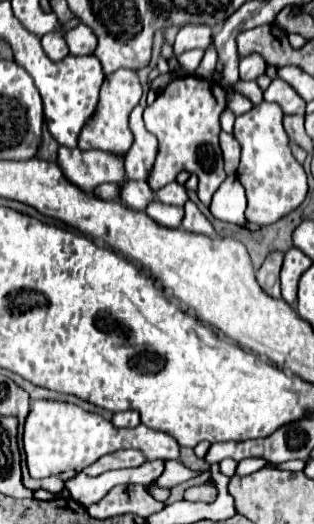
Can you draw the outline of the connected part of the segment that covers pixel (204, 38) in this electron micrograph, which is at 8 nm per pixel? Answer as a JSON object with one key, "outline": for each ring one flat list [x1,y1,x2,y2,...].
{"outline":[[188,24,182,26,176,42,174,42,174,54,180,56,186,50,194,50,194,48,208,48,212,44,212,28,206,24]]}

